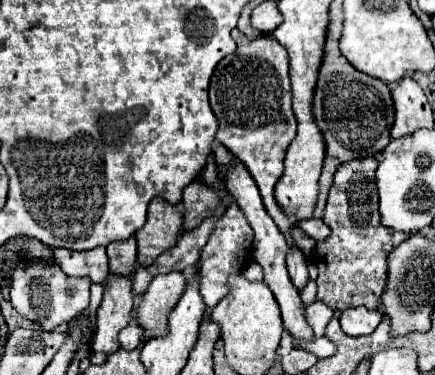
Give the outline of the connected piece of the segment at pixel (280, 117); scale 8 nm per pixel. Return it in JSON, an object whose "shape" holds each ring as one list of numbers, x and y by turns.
{"shape":[[243,33,237,41,241,45,237,55,223,57,215,67,209,85,211,109,219,121,217,141,221,141,239,161,243,161,259,185,263,205,273,217,279,231,285,235,287,245,295,247,289,229,293,223,279,209,273,187,283,175,283,159,289,143,295,139,297,123,291,109,291,85,289,85,289,61,285,49,271,35,247,39]]}

